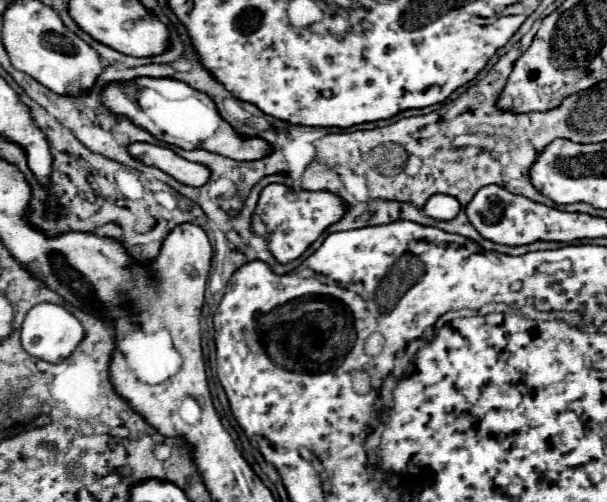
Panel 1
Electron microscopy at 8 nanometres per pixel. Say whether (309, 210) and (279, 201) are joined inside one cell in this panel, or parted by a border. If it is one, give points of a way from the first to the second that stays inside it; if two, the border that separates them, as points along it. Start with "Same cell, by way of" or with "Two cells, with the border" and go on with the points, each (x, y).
Same cell, by way of (301, 203), (297, 203), (293, 205)

